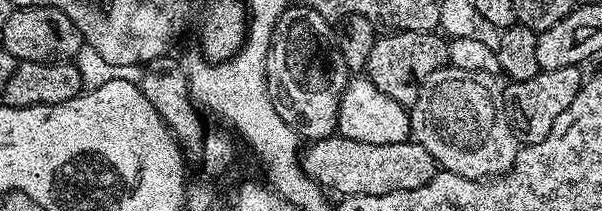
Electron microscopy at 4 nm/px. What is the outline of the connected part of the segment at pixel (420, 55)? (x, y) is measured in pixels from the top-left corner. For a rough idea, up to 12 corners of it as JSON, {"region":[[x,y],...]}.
{"region":[[440,33],[378,37],[364,73],[411,108],[427,76],[448,63]]}

